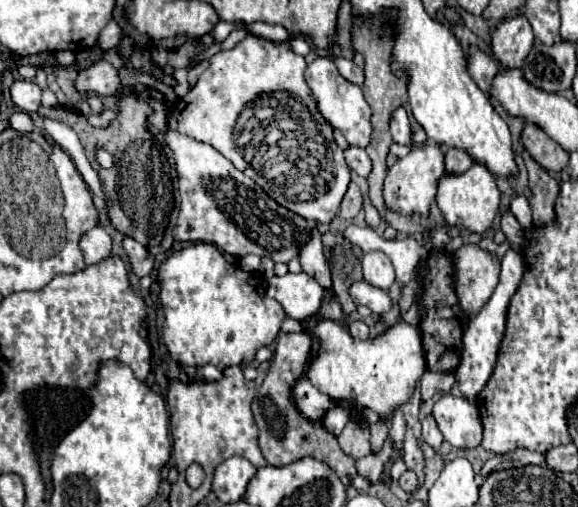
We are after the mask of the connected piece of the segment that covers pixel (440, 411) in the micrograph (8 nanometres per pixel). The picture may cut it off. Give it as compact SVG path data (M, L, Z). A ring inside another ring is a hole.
M445 394L441 400L435 402L433 418L445 438L455 448L473 450L481 444L483 426L479 418L479 410L465 398L457 398Z

